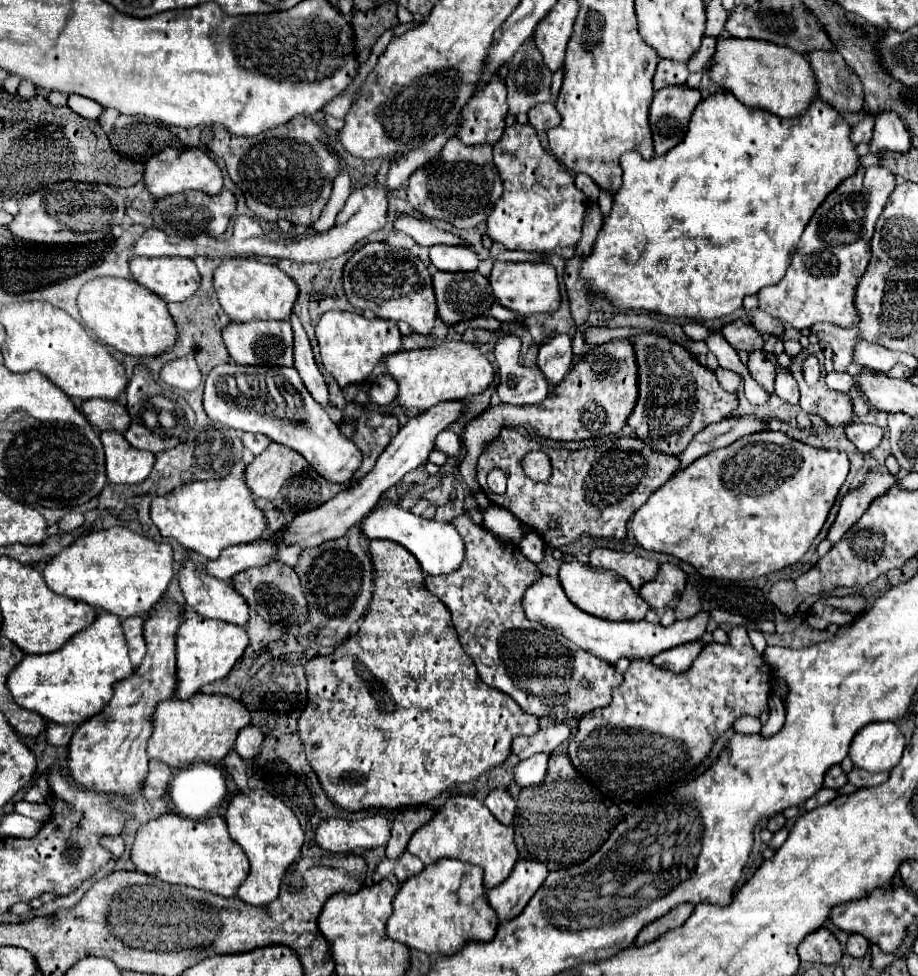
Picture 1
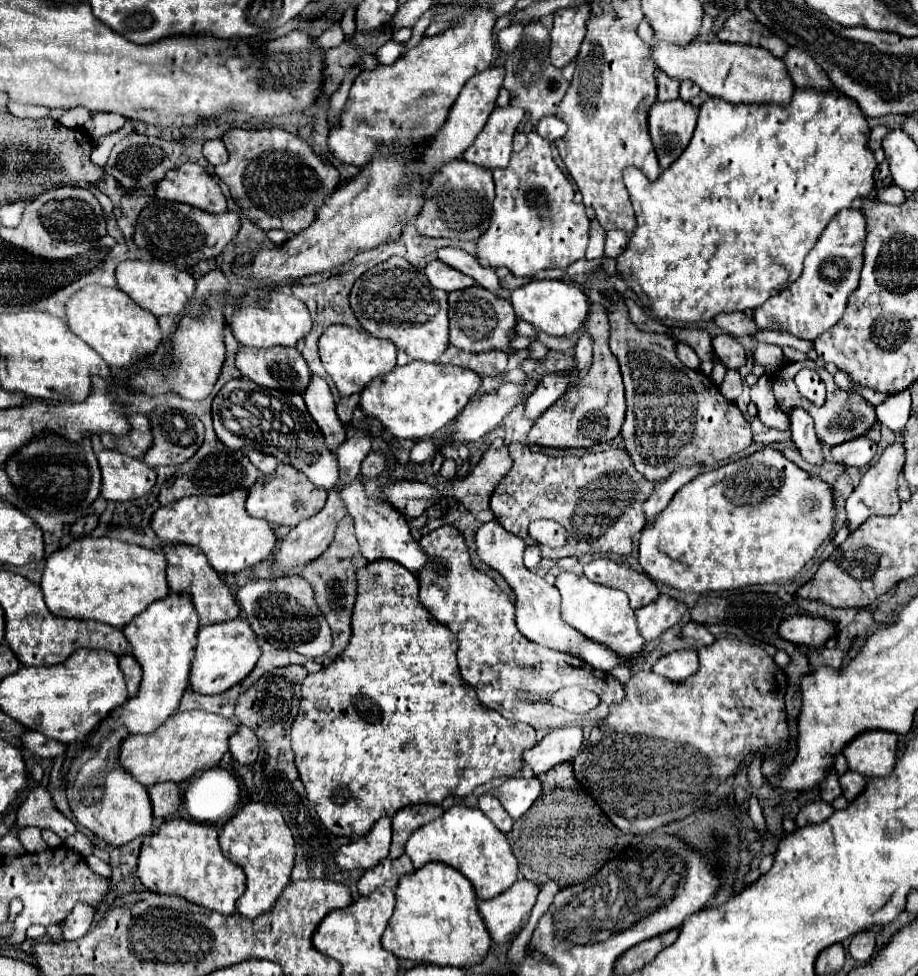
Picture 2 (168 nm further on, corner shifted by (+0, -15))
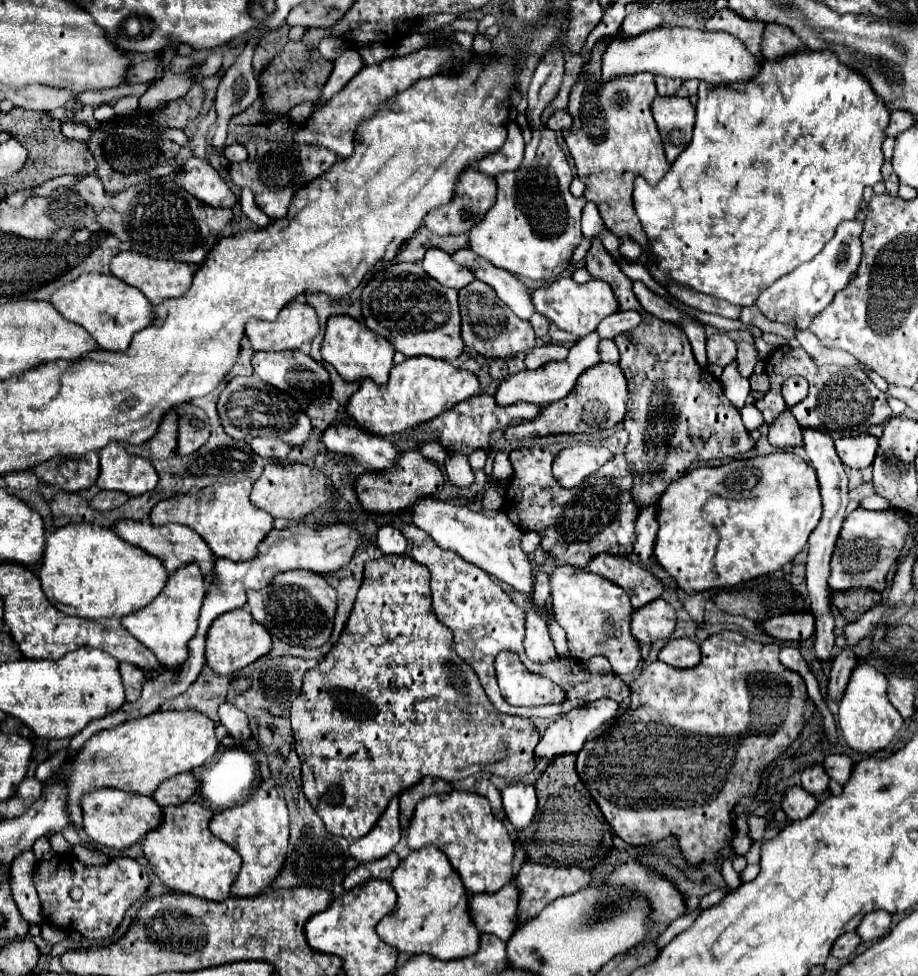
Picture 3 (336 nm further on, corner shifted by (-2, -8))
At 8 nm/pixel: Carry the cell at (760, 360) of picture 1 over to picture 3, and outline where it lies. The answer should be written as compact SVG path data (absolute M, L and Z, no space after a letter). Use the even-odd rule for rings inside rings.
M786 410L770 428L768 432L768 440L772 446L782 448L782 450L790 450L796 446L802 446L802 428L796 424L796 420L792 418L792 414Z

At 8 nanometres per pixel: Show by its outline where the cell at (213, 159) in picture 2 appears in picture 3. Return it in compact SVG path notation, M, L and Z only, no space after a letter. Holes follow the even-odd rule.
M242 144L226 146L223 154L226 154L226 158L228 158L230 162L244 162L244 160L248 160L248 150L246 150Z

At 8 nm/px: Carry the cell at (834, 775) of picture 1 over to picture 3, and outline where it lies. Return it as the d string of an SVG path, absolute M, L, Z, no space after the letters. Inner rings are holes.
M816 764L816 766L802 770L802 788L814 796L822 794L828 788L828 782L830 782L830 778L824 772L822 764Z

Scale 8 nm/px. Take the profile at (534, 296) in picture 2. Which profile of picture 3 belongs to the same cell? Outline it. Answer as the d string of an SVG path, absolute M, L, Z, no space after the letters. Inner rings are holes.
M562 276L560 280L550 282L550 286L542 286L536 292L532 292L532 300L536 310L544 314L552 324L570 334L576 334L578 338L584 338L590 332L594 332L606 316L620 312L620 302L616 300L612 286L606 284L604 280L594 280L594 278L588 280L586 284L578 284L570 276Z

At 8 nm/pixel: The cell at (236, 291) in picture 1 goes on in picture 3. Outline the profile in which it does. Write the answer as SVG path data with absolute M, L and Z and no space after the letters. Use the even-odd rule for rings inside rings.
M296 300L288 302L286 312L282 312L274 322L250 320L246 324L246 336L252 344L252 348L254 350L272 350L272 352L298 350L304 342L310 342L318 334L318 330L320 330L320 326L318 326L318 318L316 318L316 312L312 310L312 306L296 302Z

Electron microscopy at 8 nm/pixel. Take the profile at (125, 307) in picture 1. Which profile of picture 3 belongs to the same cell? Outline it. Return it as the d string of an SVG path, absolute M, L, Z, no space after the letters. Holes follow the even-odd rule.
M82 274L74 282L60 286L52 294L50 302L60 312L60 316L80 324L102 350L120 352L128 348L132 336L154 322L152 306L148 300L144 300L144 294L136 288L128 288L128 284L116 280L112 274Z

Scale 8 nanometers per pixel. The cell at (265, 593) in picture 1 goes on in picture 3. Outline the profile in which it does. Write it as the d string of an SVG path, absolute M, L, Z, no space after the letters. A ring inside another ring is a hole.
M284 572L278 574L272 586L248 592L248 606L252 616L266 626L266 630L274 636L274 640L304 646L304 648L320 648L328 642L334 626L336 614L336 590L326 582L322 574L316 572Z

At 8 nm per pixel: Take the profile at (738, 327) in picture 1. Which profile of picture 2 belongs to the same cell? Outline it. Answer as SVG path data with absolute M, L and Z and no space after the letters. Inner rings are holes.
M722 333L712 339L712 347L714 347L714 357L728 369L740 369L746 365L746 349L738 339Z

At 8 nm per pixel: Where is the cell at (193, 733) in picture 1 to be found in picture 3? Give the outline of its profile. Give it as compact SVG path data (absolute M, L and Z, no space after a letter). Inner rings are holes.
M158 710L146 718L136 718L116 728L96 732L76 756L60 766L60 772L44 784L66 782L66 812L76 830L82 828L80 798L100 788L118 788L138 796L152 796L156 786L176 774L190 772L206 764L218 748L214 722L196 710Z

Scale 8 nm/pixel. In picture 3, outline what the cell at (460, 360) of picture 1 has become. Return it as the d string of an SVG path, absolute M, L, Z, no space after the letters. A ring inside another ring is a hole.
M418 356L418 358L406 358L402 364L394 366L390 372L390 380L384 386L364 378L360 388L346 402L346 412L356 420L358 426L376 436L396 436L416 428L416 424L440 416L442 412L474 396L476 392L478 392L478 378L472 372L460 370L444 360Z

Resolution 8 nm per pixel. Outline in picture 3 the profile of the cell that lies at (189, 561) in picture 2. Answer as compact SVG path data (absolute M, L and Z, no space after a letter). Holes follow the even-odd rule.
M118 520L112 526L114 532L118 532L118 536L122 540L126 540L132 546L140 546L144 552L156 556L162 560L164 568L168 570L168 574L172 574L174 570L178 570L180 566L188 564L188 562L198 562L202 568L202 574L208 578L212 576L212 568L214 568L214 560L212 560L212 552L210 548L204 544L204 540L200 540L200 536L196 536L196 532L192 532L192 528L184 528L180 524L166 524L166 526L152 526L148 522L136 522L136 520Z

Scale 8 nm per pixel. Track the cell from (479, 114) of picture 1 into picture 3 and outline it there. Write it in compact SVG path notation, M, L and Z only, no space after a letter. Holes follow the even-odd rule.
M508 122L508 138L506 144L480 160L480 164L476 164L476 170L484 172L486 176L498 176L502 172L512 172L520 166L524 156L524 138L522 138L522 130L518 128L516 122Z

